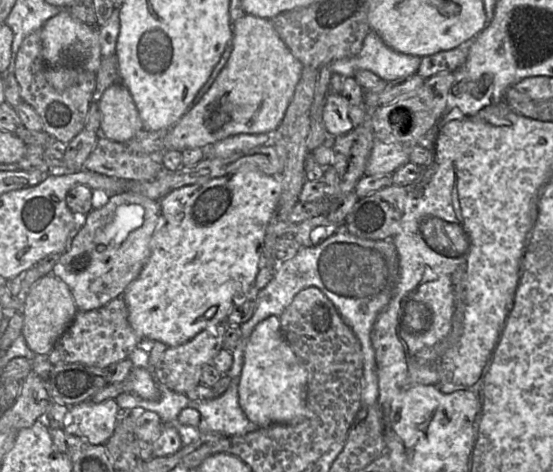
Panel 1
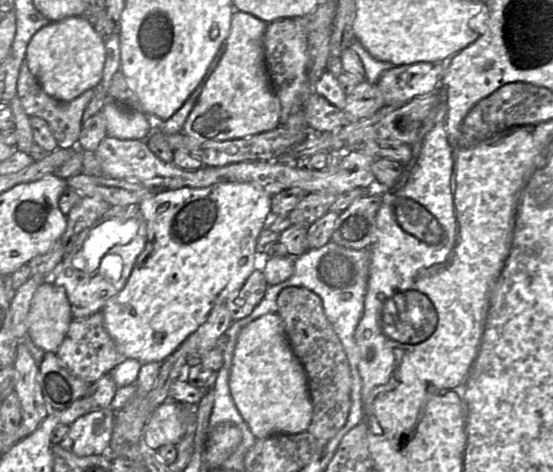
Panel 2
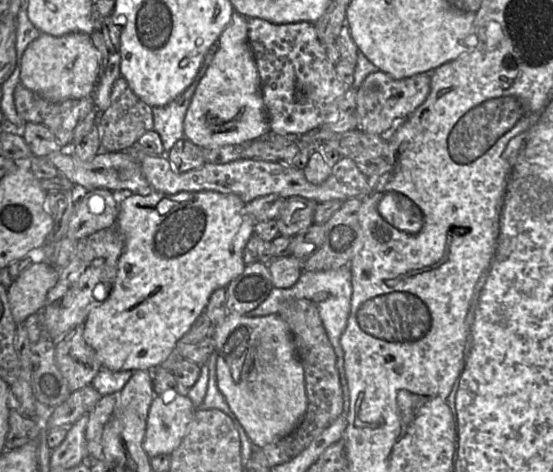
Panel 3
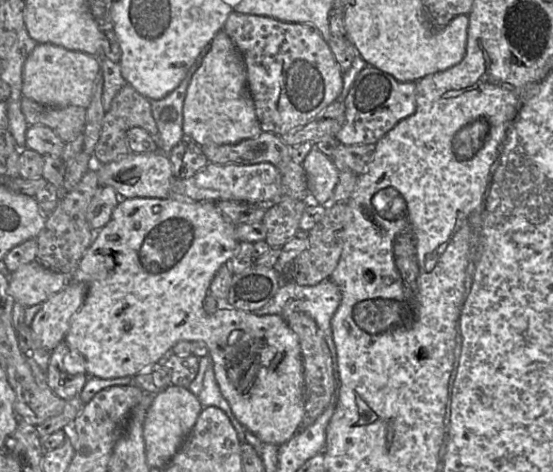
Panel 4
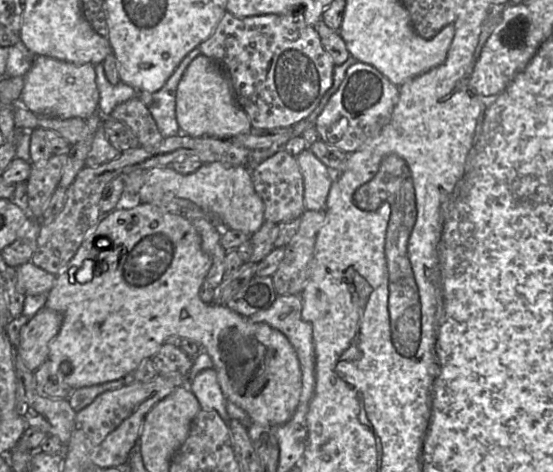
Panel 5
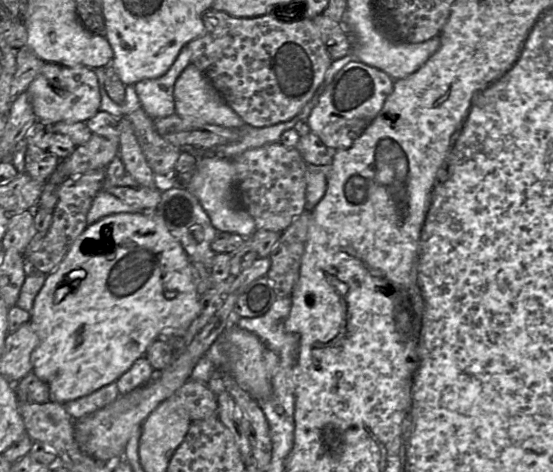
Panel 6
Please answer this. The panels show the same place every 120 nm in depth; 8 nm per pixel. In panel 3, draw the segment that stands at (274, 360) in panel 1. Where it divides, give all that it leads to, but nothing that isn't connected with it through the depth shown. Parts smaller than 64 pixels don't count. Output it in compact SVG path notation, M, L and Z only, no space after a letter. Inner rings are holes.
M228 313L225 320L220 325L214 327L212 338L215 344L215 352L217 353L216 377L218 388L223 394L231 411L235 414L240 424L244 428L253 446L255 448L263 448L266 445L293 433L299 427L305 417L308 401L305 388L304 368L297 355L288 324L280 317L278 313L261 317L250 317L248 315Z

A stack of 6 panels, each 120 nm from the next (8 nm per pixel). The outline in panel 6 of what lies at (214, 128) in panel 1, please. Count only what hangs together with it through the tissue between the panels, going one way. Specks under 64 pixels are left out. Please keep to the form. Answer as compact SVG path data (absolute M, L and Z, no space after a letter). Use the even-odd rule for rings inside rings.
M192 63L175 82L174 101L175 114L186 119L236 129L246 124Z

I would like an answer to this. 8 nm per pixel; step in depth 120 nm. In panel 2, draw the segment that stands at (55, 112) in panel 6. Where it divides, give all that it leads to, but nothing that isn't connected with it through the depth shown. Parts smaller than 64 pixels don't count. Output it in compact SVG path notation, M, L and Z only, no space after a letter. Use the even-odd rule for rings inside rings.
M74 16L49 22L38 30L28 43L25 62L46 94L56 100L71 101L98 86L105 57L103 38L88 21Z

